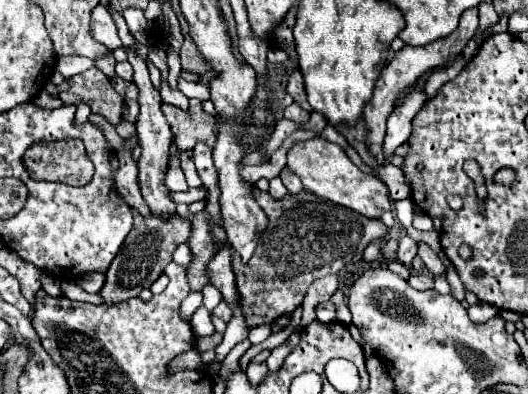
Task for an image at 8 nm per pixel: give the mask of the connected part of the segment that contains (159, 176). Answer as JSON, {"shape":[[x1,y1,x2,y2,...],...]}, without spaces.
{"shape":[[131,48,127,50,127,54,129,54,129,62,135,70,133,82,139,86,139,106,141,106,141,114,137,118,137,136,139,136,139,144,143,148,143,154,141,154,141,160,139,160,139,186,141,186,143,198,149,204,153,216,159,216,159,218,167,220,167,218,171,218,171,214,177,214,177,204,171,198,171,190,165,186,171,126,167,124,167,120,161,112,161,96,149,80,149,70,147,70,147,66,143,66,143,58,135,56,135,52]]}

